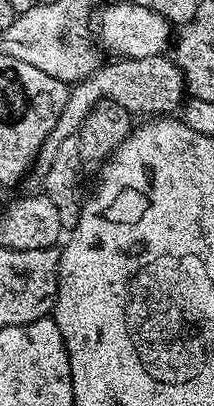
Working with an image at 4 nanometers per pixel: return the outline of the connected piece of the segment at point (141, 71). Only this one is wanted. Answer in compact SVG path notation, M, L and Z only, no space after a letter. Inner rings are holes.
M166 55L137 58L119 58L111 64L104 63L89 76L74 83L70 87L67 102L59 114L50 135L43 142L43 147L37 154L35 163L38 171L51 168L55 160L56 150L64 140L74 137L84 122L86 115L90 113L102 101L110 101L130 115L145 114L141 116L159 116L178 111L181 101L187 92L185 78L174 59ZM183 96L183 97L182 97ZM177 109L177 110L175 110Z

